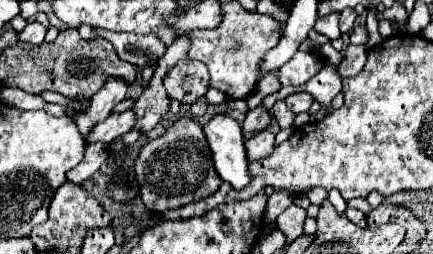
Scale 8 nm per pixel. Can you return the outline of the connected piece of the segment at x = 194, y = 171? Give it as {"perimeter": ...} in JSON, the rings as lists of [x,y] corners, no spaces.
{"perimeter":[[[178,119],[164,135],[148,141],[140,149],[140,155],[136,161],[136,177],[140,183],[140,197],[146,205],[146,209],[152,213],[164,213],[168,209],[184,207],[186,203],[204,199],[204,197],[212,195],[222,183],[222,179],[216,177],[216,171],[212,169],[212,155],[208,153],[208,143],[204,143],[204,133],[202,133],[200,125],[192,119]]]}

